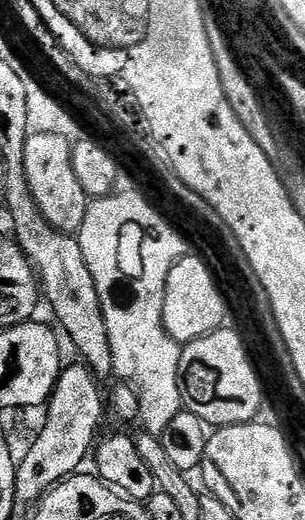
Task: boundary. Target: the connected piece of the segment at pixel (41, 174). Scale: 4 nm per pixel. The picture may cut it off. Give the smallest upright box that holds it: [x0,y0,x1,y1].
[25,133,89,235]

